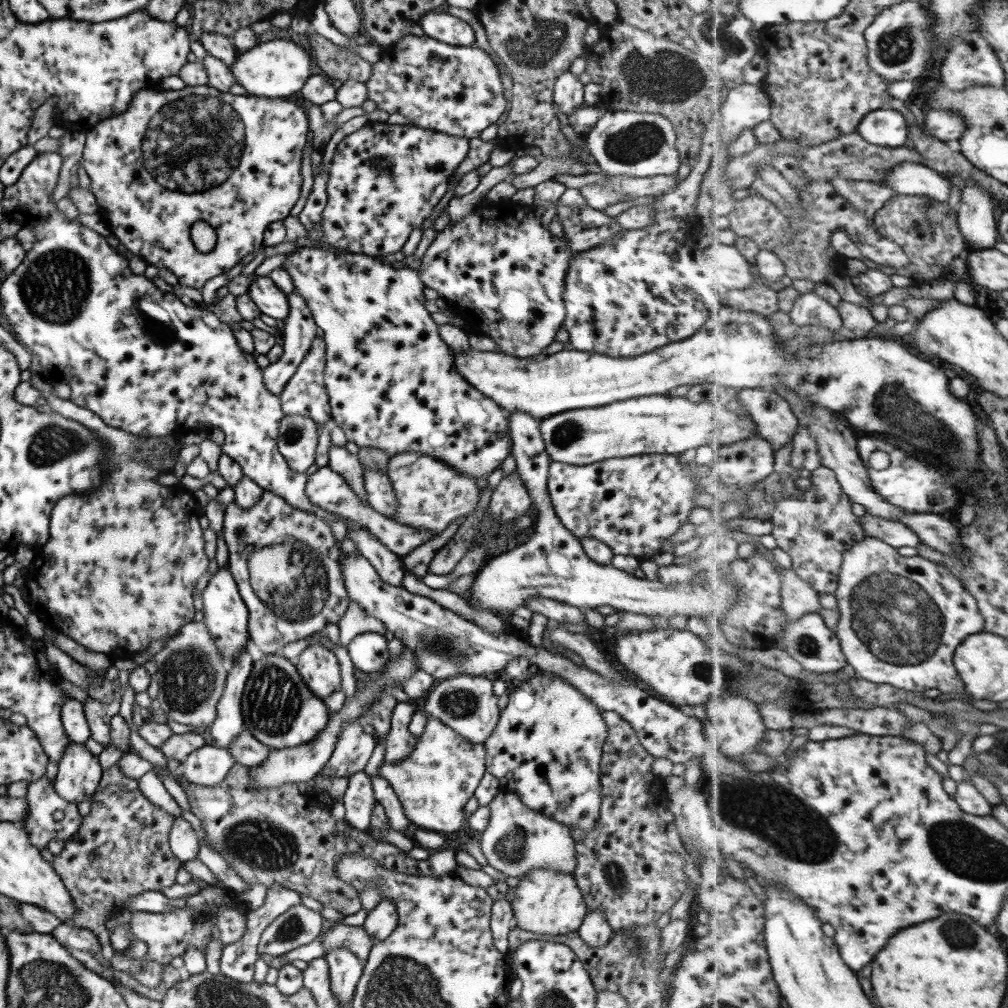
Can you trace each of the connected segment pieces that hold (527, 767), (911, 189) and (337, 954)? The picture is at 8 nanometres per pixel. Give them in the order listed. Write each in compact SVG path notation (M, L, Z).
M537 672L534 675L529 675L528 680L522 682L518 687L510 688L508 692L510 695L508 704L501 710L501 715L495 726L495 730L492 731L492 735L483 745L485 747L486 772L490 772L490 774L498 778L501 792L517 794L528 808L538 813L543 813L544 816L550 816L569 828L580 828L585 832L586 830L592 830L596 821L600 818L602 800L600 782L601 756L602 748L608 737L607 724L603 721L601 715L603 711L593 702L590 702L589 698L584 696L575 686L568 684L567 680L551 672Z
M915 162L897 164L880 182L889 184L898 194L929 196L943 203L950 200L954 186L952 181L944 178L944 173Z
M344 948L334 949L324 958L329 965L331 991L336 1001L344 1007L350 1006L364 969L364 961Z

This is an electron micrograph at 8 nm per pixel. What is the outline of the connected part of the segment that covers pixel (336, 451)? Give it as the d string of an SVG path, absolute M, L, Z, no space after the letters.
M332 444L329 450L329 468L346 480L350 489L356 493L356 497L360 501L369 505L366 500L366 490L364 490L364 479L362 479L364 470L362 470L362 464L358 461L358 456L352 454L344 446L337 447Z

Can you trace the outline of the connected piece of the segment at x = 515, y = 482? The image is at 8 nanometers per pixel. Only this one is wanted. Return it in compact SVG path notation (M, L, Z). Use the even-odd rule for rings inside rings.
M518 472L502 478L493 492L488 509L491 516L504 525L514 525L514 519L518 519L518 516L522 516L532 507L532 499Z

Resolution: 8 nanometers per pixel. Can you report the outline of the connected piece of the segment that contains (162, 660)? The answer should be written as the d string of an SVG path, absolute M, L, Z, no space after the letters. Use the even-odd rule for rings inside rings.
M192 620L179 628L151 659L156 663L160 685L157 705L167 717L190 726L211 725L217 717L218 701L225 687L228 667L204 620Z

